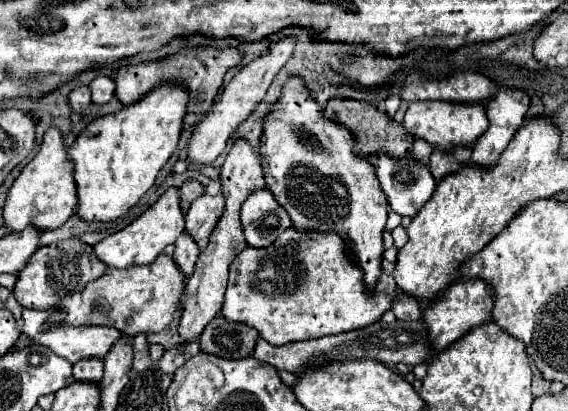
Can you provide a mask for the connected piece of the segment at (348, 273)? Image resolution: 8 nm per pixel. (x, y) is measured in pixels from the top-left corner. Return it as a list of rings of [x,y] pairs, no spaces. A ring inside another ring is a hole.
[[[288,228],[288,232],[280,234],[278,240],[274,244],[270,244],[268,248],[244,248],[232,262],[230,266],[230,280],[228,280],[228,290],[226,290],[226,298],[224,298],[224,306],[222,306],[222,316],[228,320],[228,322],[240,322],[240,324],[246,324],[250,328],[256,328],[258,330],[258,336],[264,338],[266,342],[274,344],[274,346],[282,346],[282,344],[288,344],[288,342],[294,342],[294,340],[310,340],[310,338],[322,338],[322,336],[328,336],[328,334],[340,334],[340,332],[348,332],[348,330],[358,330],[358,328],[364,328],[372,322],[376,322],[386,310],[390,310],[392,306],[392,300],[394,298],[388,298],[386,294],[378,294],[378,292],[368,292],[364,282],[362,282],[362,270],[358,268],[358,264],[354,262],[352,254],[348,252],[346,248],[346,242],[342,240],[340,234],[320,234],[320,232],[296,232],[294,228]]]

